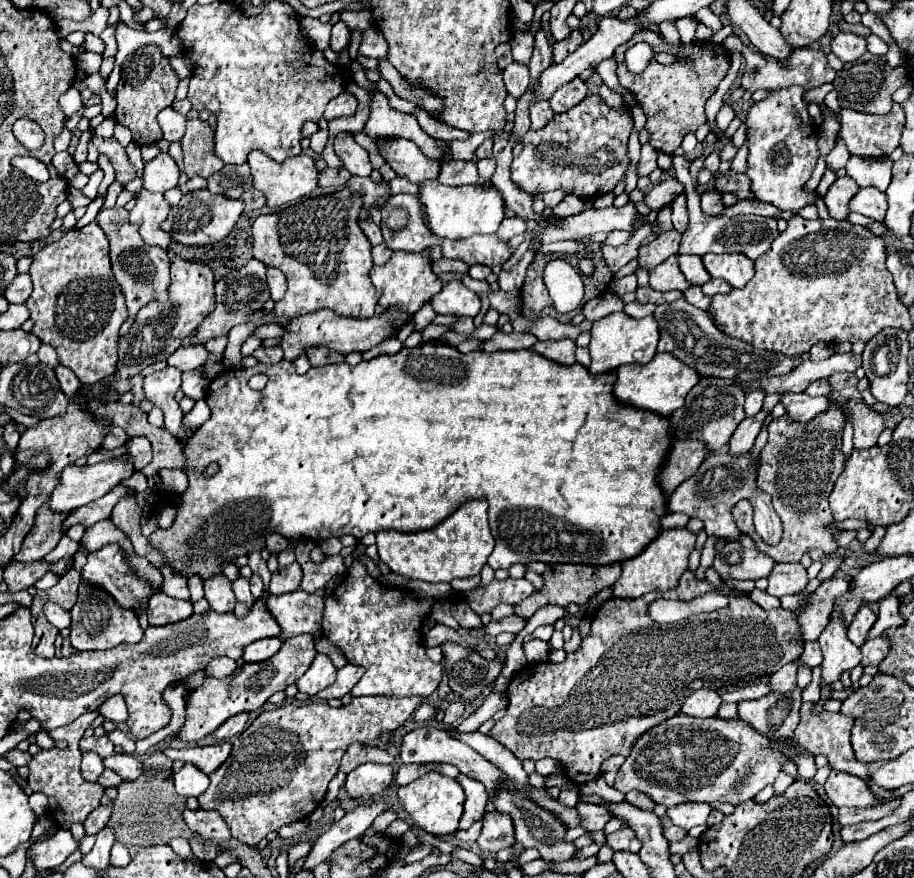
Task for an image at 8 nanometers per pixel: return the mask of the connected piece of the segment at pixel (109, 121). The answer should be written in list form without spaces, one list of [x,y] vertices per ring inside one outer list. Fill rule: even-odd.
[[[107,117],[95,128],[96,137],[109,138],[114,134],[116,120],[114,117]]]

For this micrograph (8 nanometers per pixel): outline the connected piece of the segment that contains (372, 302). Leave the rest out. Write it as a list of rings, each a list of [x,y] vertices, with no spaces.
[[[344,188],[340,192],[300,200],[284,210],[278,210],[274,214],[264,214],[254,220],[252,224],[254,256],[266,266],[280,268],[288,278],[288,290],[284,298],[278,300],[276,308],[272,310],[276,316],[294,318],[322,308],[330,308],[336,314],[354,318],[370,318],[376,312],[380,294],[372,286],[368,276],[372,268],[372,258],[370,258],[370,242],[358,226],[360,208],[362,208],[362,196],[354,194],[350,188]]]

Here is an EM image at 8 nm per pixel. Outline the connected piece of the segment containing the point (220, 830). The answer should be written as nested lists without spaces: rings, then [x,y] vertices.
[[[184,810],[186,824],[204,840],[212,842],[226,842],[230,840],[230,830],[224,822],[224,818],[216,810]]]

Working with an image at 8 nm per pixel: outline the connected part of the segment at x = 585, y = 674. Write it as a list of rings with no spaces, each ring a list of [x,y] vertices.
[[[686,570],[674,590],[648,592],[636,600],[610,598],[608,602],[604,602],[602,608],[594,614],[590,632],[582,638],[580,648],[576,652],[570,652],[562,664],[526,664],[512,676],[506,688],[506,716],[494,724],[490,736],[512,750],[512,754],[520,762],[540,758],[558,760],[566,770],[566,776],[574,784],[584,784],[600,776],[600,766],[604,760],[616,754],[628,758],[634,742],[642,734],[676,716],[686,696],[694,692],[694,680],[696,690],[718,690],[730,684],[756,680],[760,676],[772,676],[784,664],[800,658],[804,640],[800,624],[796,620],[798,614],[784,608],[764,610],[744,594],[730,596],[732,600],[728,608],[690,616],[676,624],[656,624],[648,616],[650,602],[658,598],[692,600],[694,596],[708,590],[714,590],[708,580],[698,580],[694,572]]]

